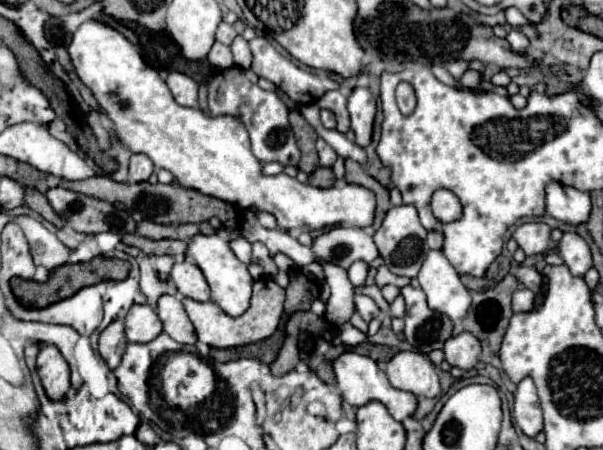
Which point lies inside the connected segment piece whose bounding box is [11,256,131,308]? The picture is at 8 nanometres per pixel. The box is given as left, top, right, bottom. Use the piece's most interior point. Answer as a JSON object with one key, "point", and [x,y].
{"point":[64,281]}

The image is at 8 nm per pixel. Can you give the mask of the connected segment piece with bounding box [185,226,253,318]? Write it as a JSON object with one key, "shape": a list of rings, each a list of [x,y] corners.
{"shape":[[[219,228],[217,234],[205,236],[205,234],[195,234],[195,238],[191,238],[187,242],[187,252],[185,252],[185,260],[197,264],[201,268],[201,272],[205,274],[205,280],[211,286],[211,302],[215,302],[227,316],[237,318],[239,314],[243,314],[243,310],[247,310],[249,300],[251,300],[251,286],[253,286],[253,278],[249,274],[249,266],[243,264],[233,250],[229,248],[229,240],[231,236],[237,236],[237,232],[229,230],[229,228]]]}

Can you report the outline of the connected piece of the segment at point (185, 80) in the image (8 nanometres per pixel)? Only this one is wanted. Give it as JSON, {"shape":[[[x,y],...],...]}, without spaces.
{"shape":[[[171,72],[167,78],[167,86],[173,98],[187,108],[197,108],[197,82],[181,72]]]}

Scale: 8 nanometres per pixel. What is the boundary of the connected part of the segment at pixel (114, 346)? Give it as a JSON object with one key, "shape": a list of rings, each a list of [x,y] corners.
{"shape":[[[115,320],[99,336],[99,354],[107,362],[107,366],[115,370],[121,362],[125,348],[127,348],[127,338],[125,338],[123,320]]]}

